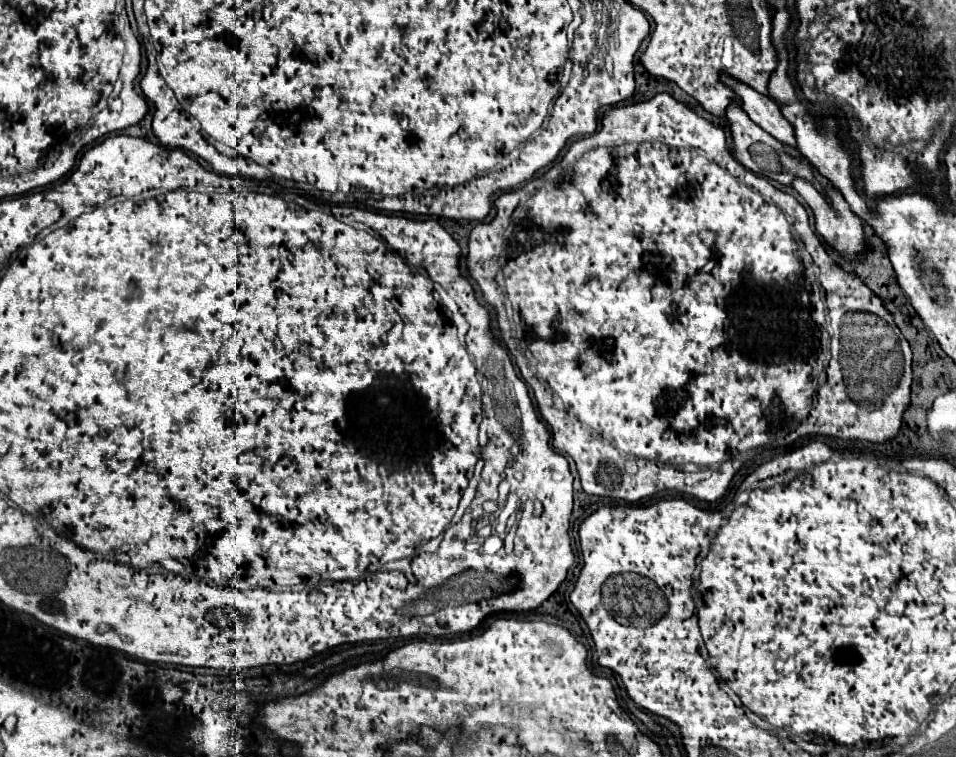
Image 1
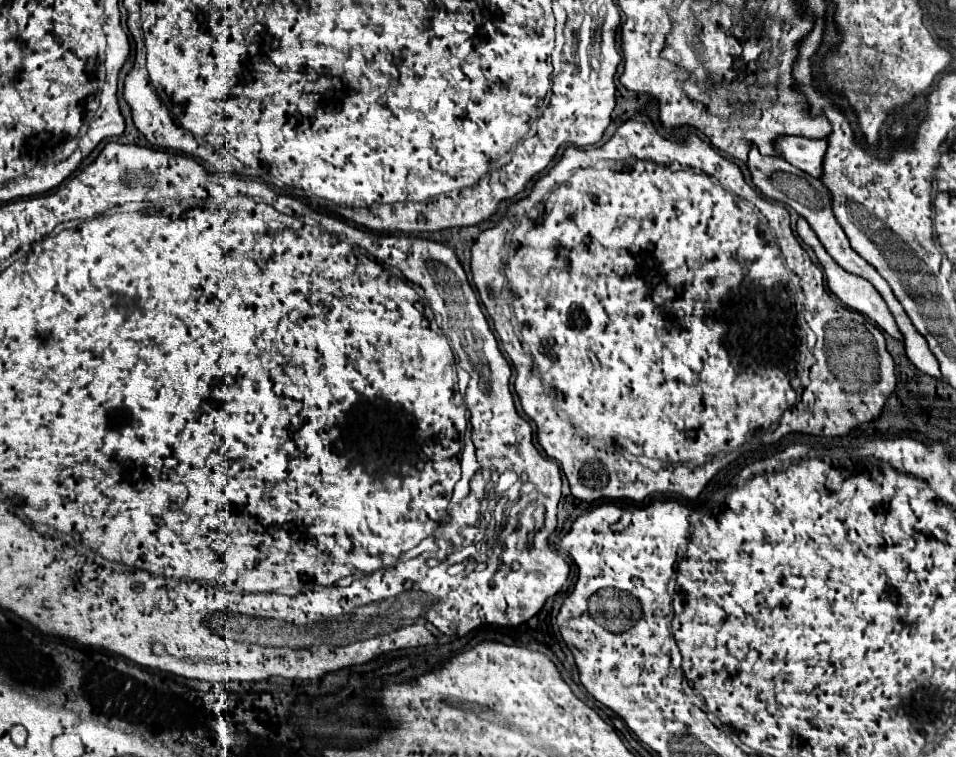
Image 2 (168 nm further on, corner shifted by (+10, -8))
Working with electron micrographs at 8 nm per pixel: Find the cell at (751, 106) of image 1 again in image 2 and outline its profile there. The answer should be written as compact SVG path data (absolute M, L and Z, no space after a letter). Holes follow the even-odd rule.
M780 137L776 141L782 157L794 167L806 171L812 177L822 175L822 155L826 153L826 139L804 139L804 137Z

